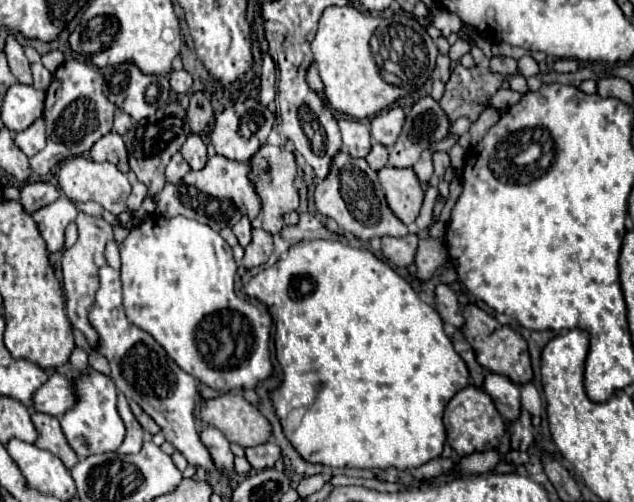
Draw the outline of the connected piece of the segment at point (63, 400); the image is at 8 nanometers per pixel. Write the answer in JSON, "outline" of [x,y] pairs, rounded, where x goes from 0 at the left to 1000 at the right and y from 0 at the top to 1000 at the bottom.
{"outline":[[[98,743],[79,747],[76,759],[54,779],[50,791],[54,819],[76,823],[95,835],[98,823],[110,815],[110,807],[117,807],[117,779],[110,759],[114,759],[110,747],[98,747]]]}

